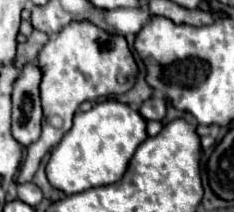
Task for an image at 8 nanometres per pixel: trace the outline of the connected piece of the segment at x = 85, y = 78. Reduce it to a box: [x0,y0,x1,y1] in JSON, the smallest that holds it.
[17,21,139,183]

